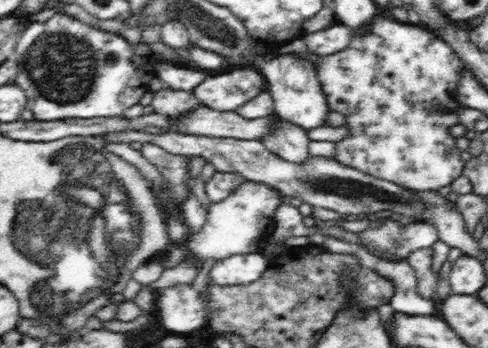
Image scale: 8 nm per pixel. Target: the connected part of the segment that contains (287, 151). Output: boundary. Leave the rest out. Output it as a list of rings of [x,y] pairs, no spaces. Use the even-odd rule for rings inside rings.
[[[272,117],[273,134],[267,138],[259,139],[269,151],[282,157],[285,161],[303,163],[310,159],[310,140],[307,130],[300,128],[287,120]]]

